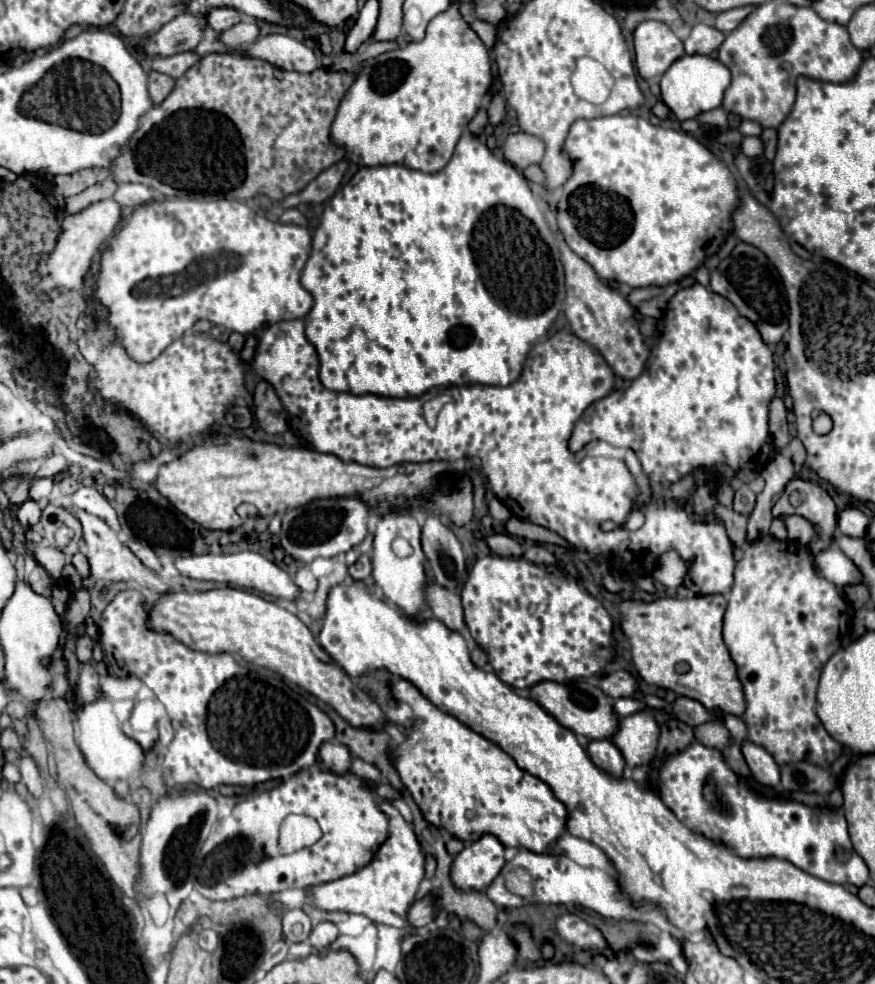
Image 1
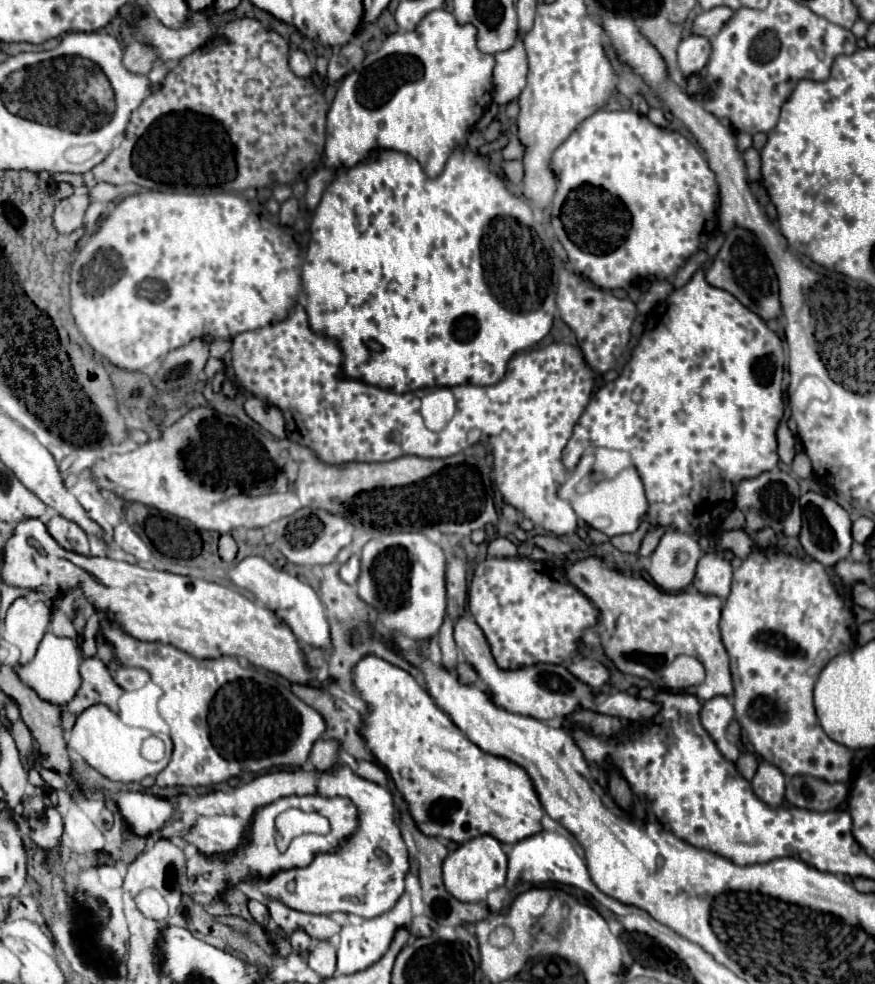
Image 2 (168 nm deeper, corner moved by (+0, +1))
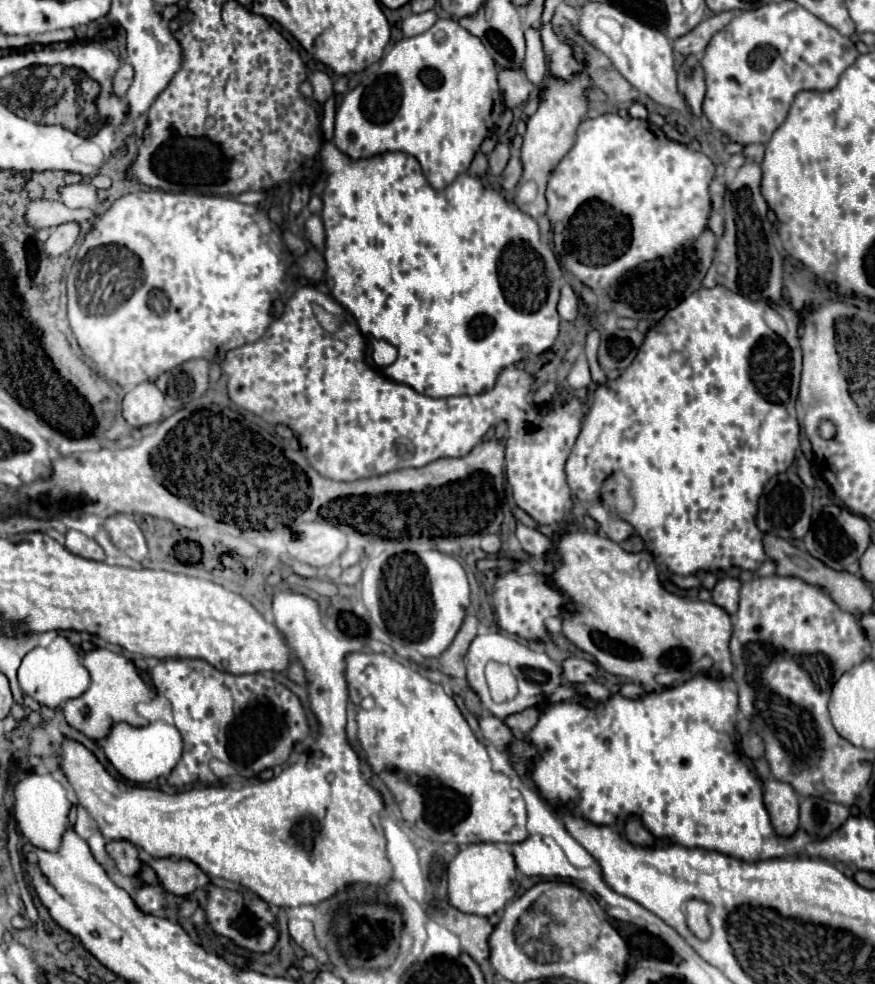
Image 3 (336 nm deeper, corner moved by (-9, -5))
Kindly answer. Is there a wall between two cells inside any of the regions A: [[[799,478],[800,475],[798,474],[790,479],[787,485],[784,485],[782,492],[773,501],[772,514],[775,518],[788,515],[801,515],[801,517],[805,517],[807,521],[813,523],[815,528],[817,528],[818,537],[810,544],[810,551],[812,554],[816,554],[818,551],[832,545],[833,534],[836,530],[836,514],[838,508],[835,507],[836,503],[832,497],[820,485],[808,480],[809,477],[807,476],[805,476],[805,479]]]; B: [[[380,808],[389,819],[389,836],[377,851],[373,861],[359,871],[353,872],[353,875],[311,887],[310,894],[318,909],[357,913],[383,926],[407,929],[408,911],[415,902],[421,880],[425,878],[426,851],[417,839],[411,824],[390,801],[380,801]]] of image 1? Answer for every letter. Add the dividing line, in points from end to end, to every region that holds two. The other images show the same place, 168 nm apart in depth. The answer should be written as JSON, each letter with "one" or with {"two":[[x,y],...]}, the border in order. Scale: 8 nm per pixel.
{"A":"one","B":"one"}

